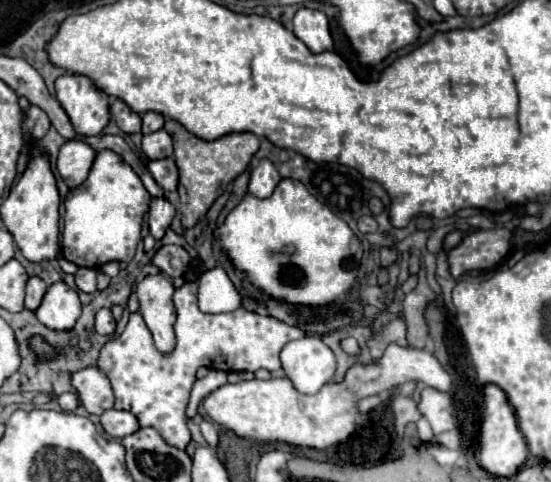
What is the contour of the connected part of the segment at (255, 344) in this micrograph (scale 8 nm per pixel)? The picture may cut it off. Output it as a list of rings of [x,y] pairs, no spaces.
[[[186,282],[174,292],[174,306],[178,310],[174,332],[178,346],[170,354],[156,350],[148,326],[142,316],[134,312],[130,314],[124,332],[114,340],[108,340],[98,356],[98,368],[108,376],[116,396],[114,408],[136,414],[140,426],[156,428],[160,436],[176,448],[186,448],[190,442],[184,410],[196,380],[196,370],[202,364],[224,364],[226,370],[226,362],[230,360],[234,362],[236,372],[256,372],[260,368],[272,372],[280,368],[278,354],[284,344],[304,336],[304,332],[296,326],[288,326],[276,318],[260,316],[244,308],[226,314],[204,314],[198,308],[196,290],[196,282]]]

